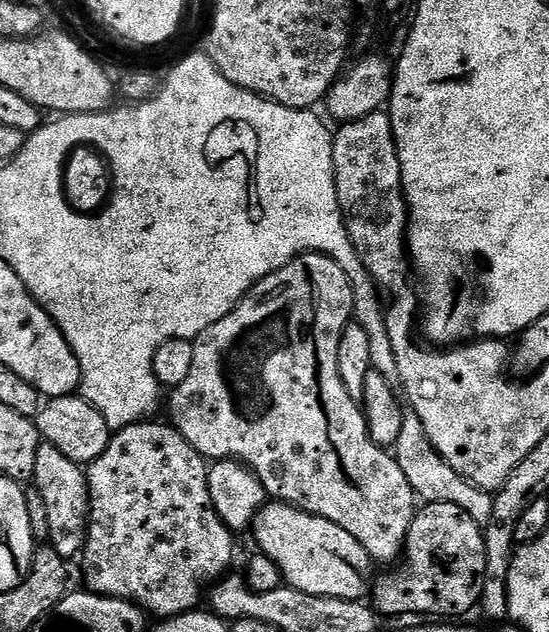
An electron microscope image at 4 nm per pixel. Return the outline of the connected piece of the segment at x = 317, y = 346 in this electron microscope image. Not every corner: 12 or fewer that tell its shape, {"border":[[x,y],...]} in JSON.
{"border":[[304,253],[194,341],[171,424],[269,498],[404,552],[418,498],[338,371]]}

